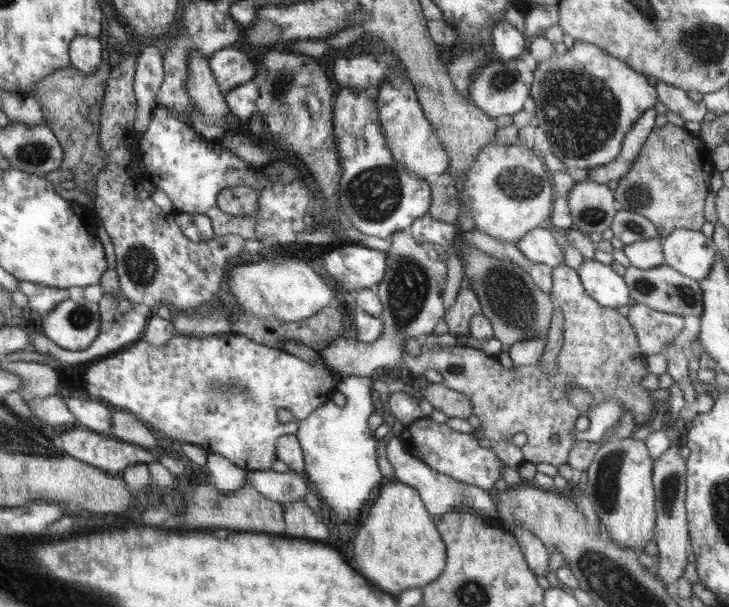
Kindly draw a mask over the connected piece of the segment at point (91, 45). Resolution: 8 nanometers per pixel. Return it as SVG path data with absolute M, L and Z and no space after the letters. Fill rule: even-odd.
M78 36L71 40L71 65L82 74L95 74L102 64L102 46L98 38Z

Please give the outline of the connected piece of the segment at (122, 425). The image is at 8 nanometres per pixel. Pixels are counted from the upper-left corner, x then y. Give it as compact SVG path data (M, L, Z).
M111 407L110 418L111 436L154 452L158 449L152 429L131 412Z

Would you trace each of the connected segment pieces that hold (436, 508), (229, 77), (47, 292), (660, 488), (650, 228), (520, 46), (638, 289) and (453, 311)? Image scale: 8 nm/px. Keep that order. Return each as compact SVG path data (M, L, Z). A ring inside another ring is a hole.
M396 434L390 436L386 443L386 456L392 468L394 468L394 474L391 479L412 485L412 488L417 489L423 499L423 503L427 505L428 512L436 513L438 516L445 512L455 511L458 507L468 507L469 511L479 514L481 517L498 517L492 491L484 490L473 484L464 484L459 480L454 480L451 476L434 470L430 465L422 462L416 455L410 454Z
M232 47L215 52L208 59L223 92L234 90L252 80L257 74L259 61L254 63L244 52Z
M18 279L18 290L24 292L30 300L30 310L45 317L60 304L68 299L67 289L44 286L30 282L29 280Z
M679 445L670 446L655 460L655 505L657 511L655 540L659 550L659 569L656 575L668 587L677 584L677 580L682 576L688 563L688 554L693 552L688 530L688 513L685 509L686 477L686 459L681 455Z
M618 207L612 219L610 229L613 232L613 236L620 238L625 245L647 238L660 238L661 236L654 223L650 222L648 218L620 207Z
M500 21L491 30L493 50L496 57L502 61L517 59L527 45L526 34L520 32L507 21Z
M664 264L642 270L630 265L623 276L631 288L631 296L635 298L636 303L647 305L648 308L656 309L657 312L671 313L682 318L688 315L702 316L704 304L698 281L680 274L671 266Z
M463 288L457 294L455 302L448 308L444 321L448 324L451 335L466 336L471 328L472 319L482 314L483 304L474 289Z

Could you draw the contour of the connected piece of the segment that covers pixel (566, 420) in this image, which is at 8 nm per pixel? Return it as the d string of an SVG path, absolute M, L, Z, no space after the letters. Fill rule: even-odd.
M562 264L553 268L552 278L550 295L565 321L562 348L554 373L548 373L542 364L515 365L507 370L496 356L461 345L423 345L421 354L404 355L402 365L415 375L424 375L427 370L436 369L442 375L442 383L464 393L474 405L485 444L493 445L502 440L510 442L514 434L524 432L528 442L521 450L526 462L560 466L567 464L571 448L578 443L571 434L578 416L587 414L571 403L570 391L566 388L578 385L592 393L593 404L589 410L608 399L616 399L623 408L623 415L630 410L633 412L636 428L650 423L648 414L652 404L646 398L648 390L638 386L642 376L646 376L646 356L631 320L620 315L616 309L600 305L584 288L577 270ZM552 436L558 436L558 442L554 442Z

